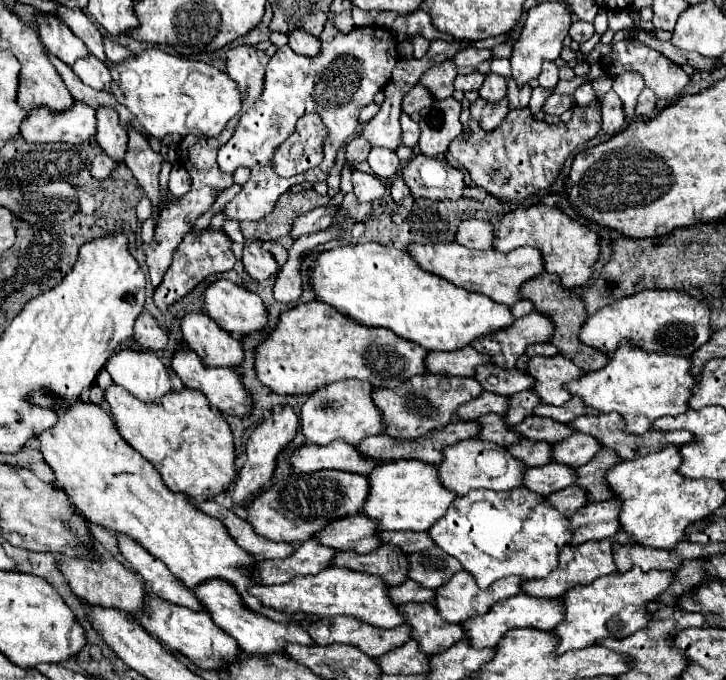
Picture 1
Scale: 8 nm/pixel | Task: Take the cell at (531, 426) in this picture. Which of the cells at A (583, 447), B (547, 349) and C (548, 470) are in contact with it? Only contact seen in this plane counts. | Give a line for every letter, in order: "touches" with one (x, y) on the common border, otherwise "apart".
A: touches (563, 438)
B: apart
C: apart

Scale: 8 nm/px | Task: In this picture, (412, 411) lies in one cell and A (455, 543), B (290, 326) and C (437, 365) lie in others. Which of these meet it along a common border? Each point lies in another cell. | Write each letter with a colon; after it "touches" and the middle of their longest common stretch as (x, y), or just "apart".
A: apart
B: touches (402, 383)
C: touches (450, 375)

